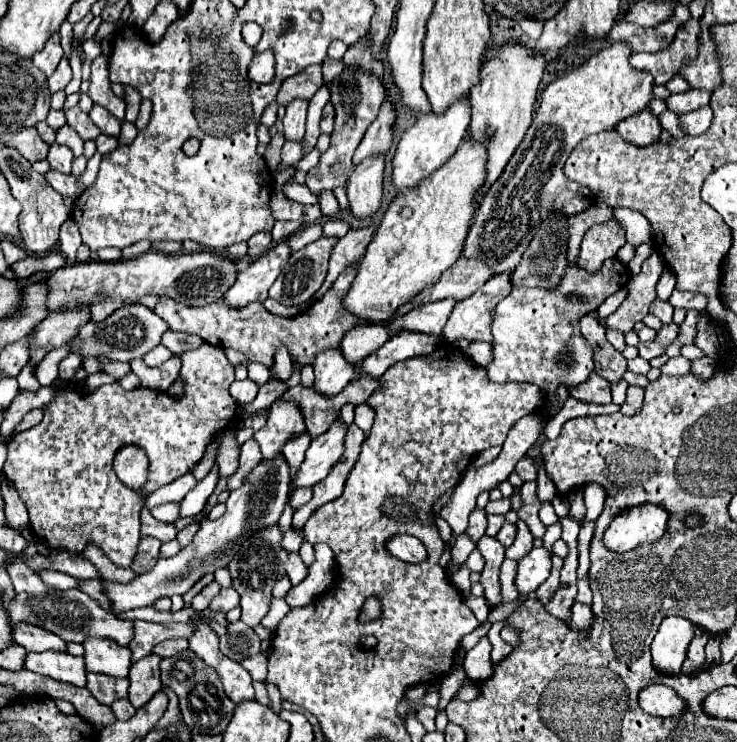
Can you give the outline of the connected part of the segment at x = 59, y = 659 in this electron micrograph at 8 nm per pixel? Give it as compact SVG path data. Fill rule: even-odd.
M50 650L40 654L26 654L26 668L58 682L68 682L80 688L86 686L86 666L82 656L70 656L68 652L52 654Z

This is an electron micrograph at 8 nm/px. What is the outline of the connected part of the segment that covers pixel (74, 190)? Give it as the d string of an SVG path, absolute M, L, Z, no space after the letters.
M96 152L90 160L88 160L88 168L85 169L84 174L80 174L78 178L72 174L62 174L62 172L48 172L46 178L52 184L52 188L56 192L60 192L66 198L78 198L88 186L94 184L96 176L98 176L98 168L100 168L100 160L102 154Z

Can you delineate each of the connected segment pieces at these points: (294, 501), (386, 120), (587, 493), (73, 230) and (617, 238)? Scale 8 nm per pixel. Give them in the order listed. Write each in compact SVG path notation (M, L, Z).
M296 488L296 490L292 492L288 504L290 504L292 510L298 510L298 508L304 506L310 498L312 498L312 488Z
M384 98L380 114L376 116L376 120L368 126L364 140L360 142L356 154L354 154L354 164L358 164L362 158L372 156L372 154L380 154L380 152L388 152L392 146L392 128L394 128L394 104L390 102L390 98Z
M590 482L584 486L584 502L586 502L586 518L584 520L596 520L604 508L606 492L596 482Z
M68 218L60 229L59 244L60 252L68 258L70 264L76 262L76 250L80 246L80 232L78 232L78 226L72 218Z
M610 220L606 224L594 226L592 230L586 232L582 240L582 248L578 254L578 266L584 268L586 272L598 272L604 260L614 258L616 252L626 244L624 238L624 228L620 222Z

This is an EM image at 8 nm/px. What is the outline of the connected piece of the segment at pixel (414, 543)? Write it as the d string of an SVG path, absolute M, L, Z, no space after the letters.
M404 534L394 536L394 538L388 540L386 548L388 548L390 554L394 554L396 558L410 562L410 564L420 564L428 558L424 544L414 536L404 536Z

